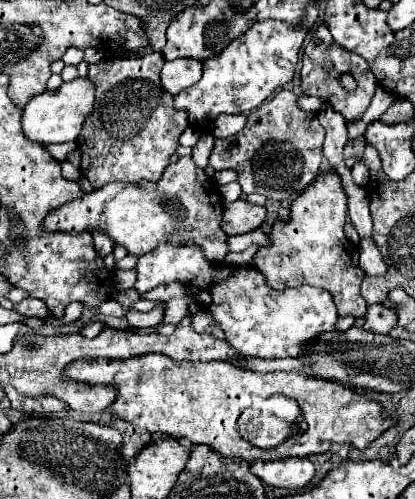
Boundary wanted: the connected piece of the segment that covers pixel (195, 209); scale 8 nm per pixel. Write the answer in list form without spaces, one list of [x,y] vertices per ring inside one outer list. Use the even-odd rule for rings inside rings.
[[[190,156],[178,158],[176,164],[170,164],[162,178],[158,182],[110,182],[108,186],[102,186],[98,190],[92,190],[84,194],[82,198],[76,198],[56,210],[48,212],[48,218],[44,218],[44,230],[48,232],[66,232],[66,234],[82,234],[84,230],[92,230],[92,234],[108,234],[116,246],[124,246],[128,254],[132,256],[144,256],[150,250],[154,250],[160,242],[170,242],[174,238],[180,238],[182,242],[196,242],[196,246],[202,248],[204,256],[210,262],[222,262],[228,254],[226,248],[226,234],[220,228],[222,218],[222,198],[218,192],[218,186],[214,180],[208,180],[202,168],[196,168]]]

